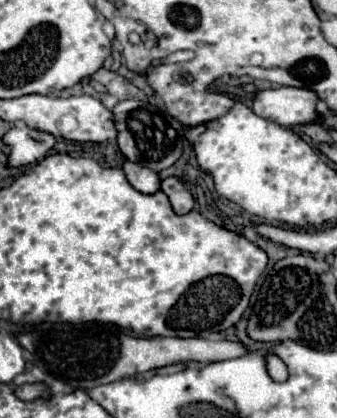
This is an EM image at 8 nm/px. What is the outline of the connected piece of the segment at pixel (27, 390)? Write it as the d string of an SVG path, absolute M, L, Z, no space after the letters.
M24 384L24 386L18 386L16 388L16 394L22 400L34 400L38 396L50 396L50 392L42 384Z

